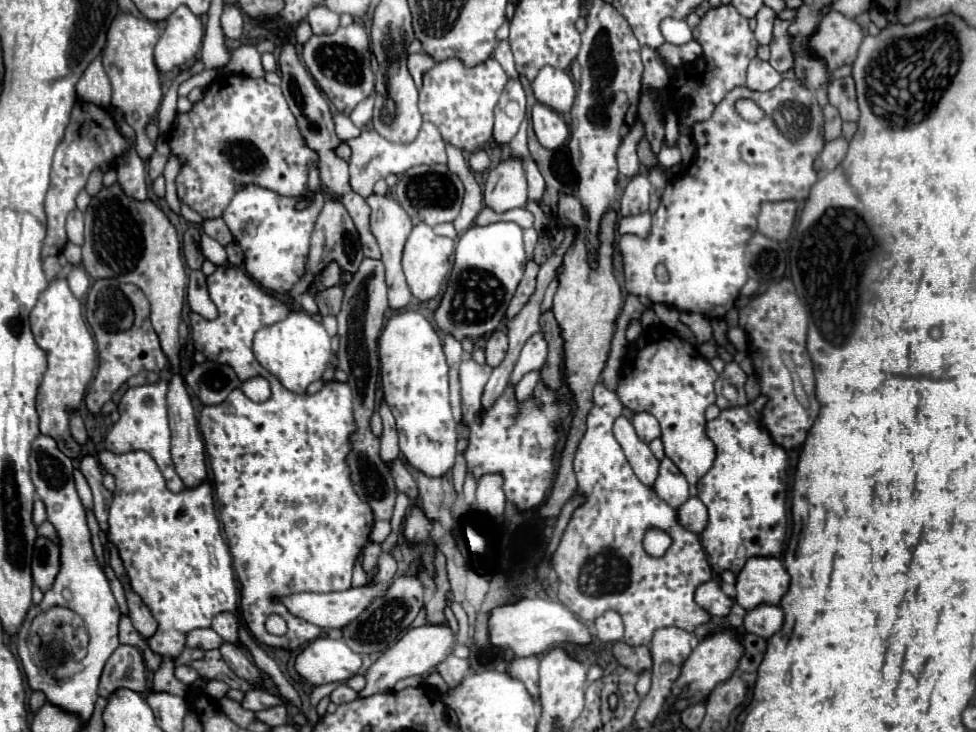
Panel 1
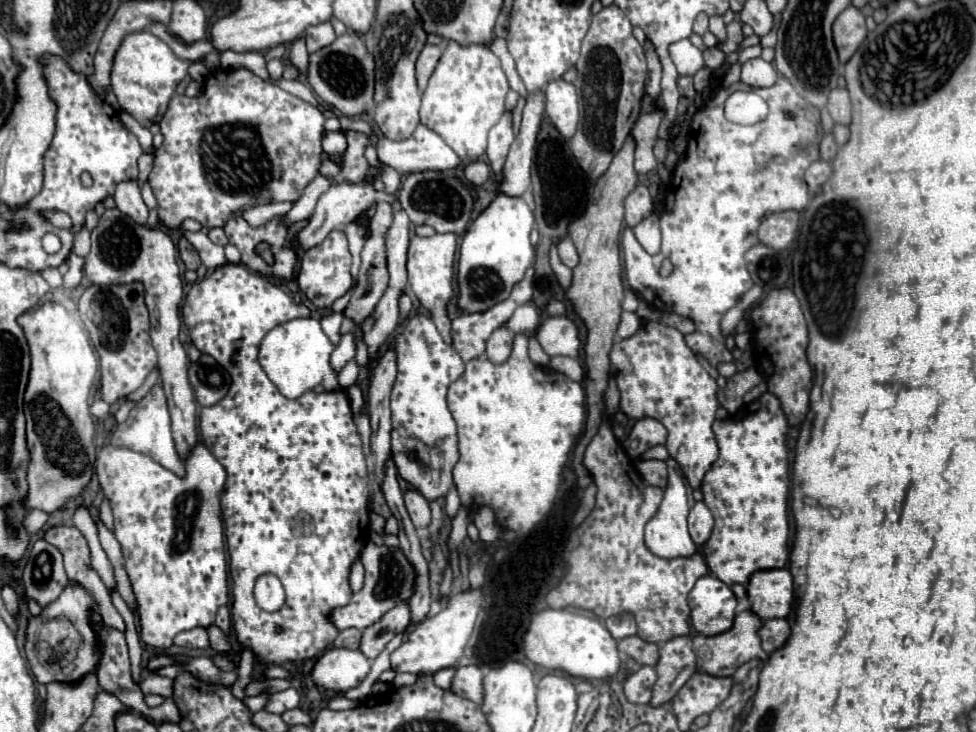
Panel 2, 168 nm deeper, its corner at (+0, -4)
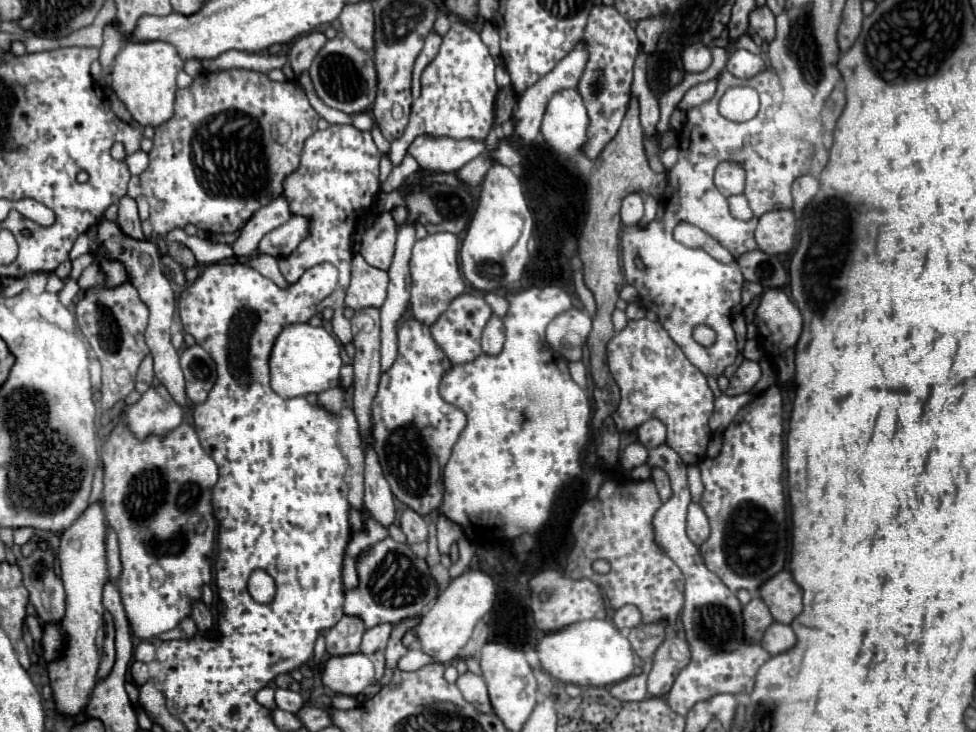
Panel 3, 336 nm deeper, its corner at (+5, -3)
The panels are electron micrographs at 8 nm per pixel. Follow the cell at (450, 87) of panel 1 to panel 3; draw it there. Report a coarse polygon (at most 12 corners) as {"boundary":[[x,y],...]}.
{"boundary":[[456,21],[422,73],[400,165],[418,135],[484,139],[496,63]]}

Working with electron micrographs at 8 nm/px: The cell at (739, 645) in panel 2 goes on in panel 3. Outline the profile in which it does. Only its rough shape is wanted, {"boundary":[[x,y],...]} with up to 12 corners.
{"boundary":[[760,597],[744,605],[744,637],[760,643],[774,621]]}

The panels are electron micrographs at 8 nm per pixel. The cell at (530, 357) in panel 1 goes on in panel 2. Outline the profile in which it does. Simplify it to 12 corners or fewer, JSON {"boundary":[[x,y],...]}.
{"boundary":[[567,316],[543,320],[549,356],[579,358],[579,330]]}

